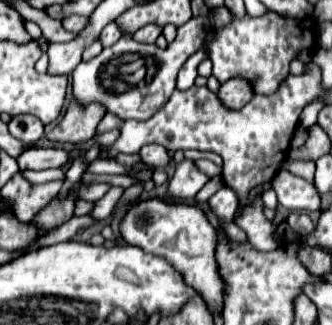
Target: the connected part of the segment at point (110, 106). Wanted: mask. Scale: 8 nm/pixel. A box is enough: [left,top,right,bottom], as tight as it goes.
[71,16,209,120]

